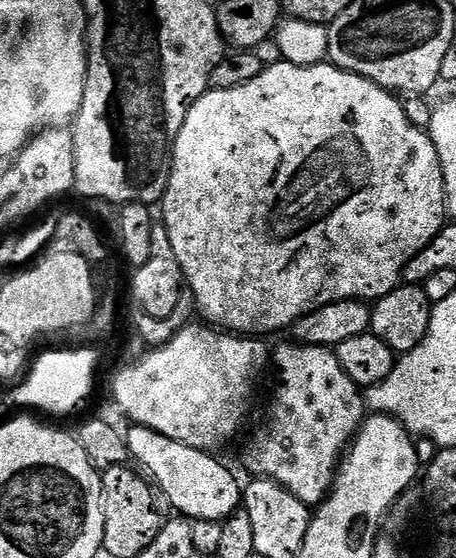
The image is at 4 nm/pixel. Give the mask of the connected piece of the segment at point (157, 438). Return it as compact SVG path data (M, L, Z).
M134 425L129 429L131 431L127 430L125 437L131 460L153 480L161 494L162 491L166 494L167 501L178 510L175 512L179 516L187 520L203 519L222 523L239 510L244 499L243 488L240 483L238 487L233 473L220 460L214 459L218 457L211 452L172 441L147 427Z

